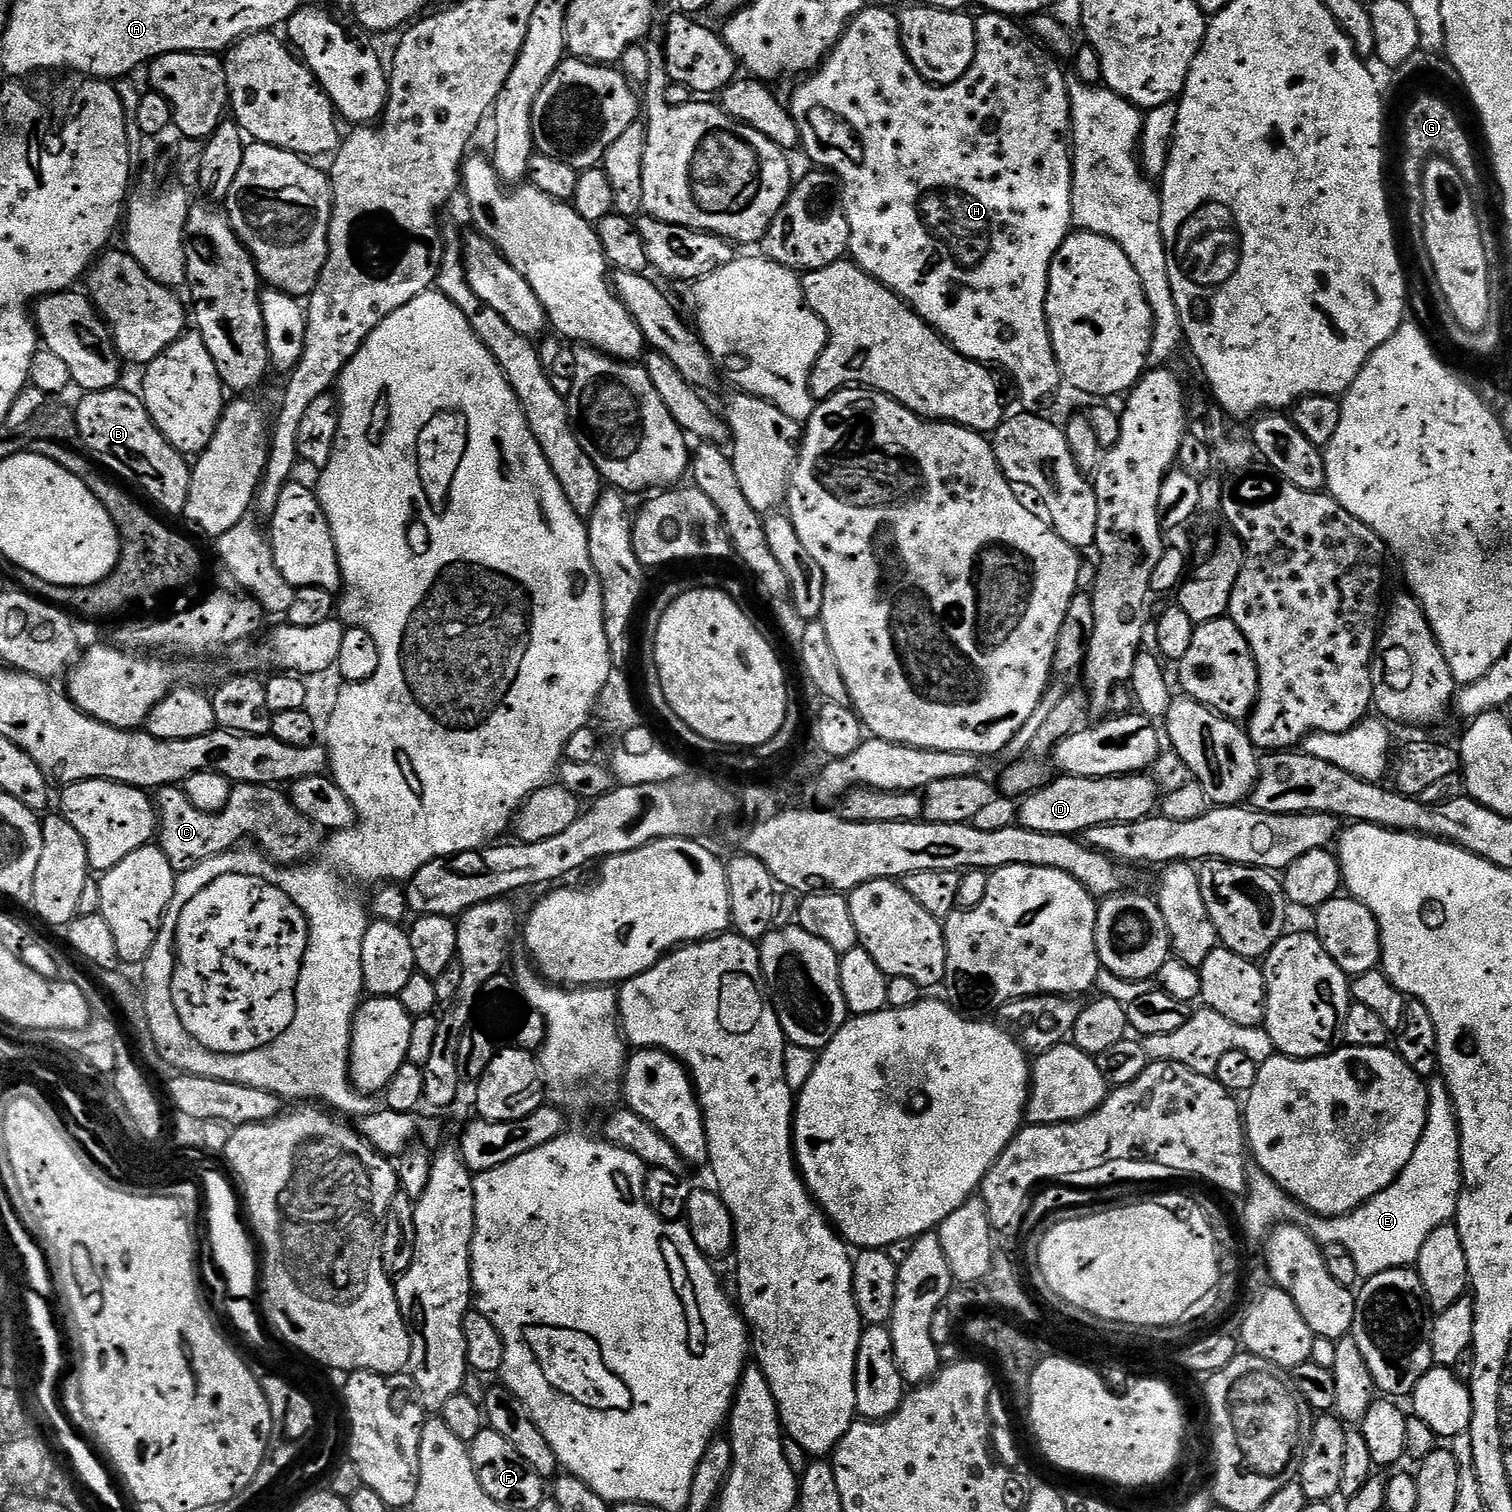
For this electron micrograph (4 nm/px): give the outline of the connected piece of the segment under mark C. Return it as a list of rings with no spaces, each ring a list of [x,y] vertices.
[[[236,784],[230,794],[230,802],[220,812],[203,812],[198,810],[190,802],[190,798],[184,793],[183,787],[169,786],[159,789],[155,793],[154,803],[158,817],[158,847],[164,851],[170,866],[178,874],[190,870],[201,860],[208,860],[212,856],[217,856],[223,852],[231,852],[237,847],[239,840],[244,840],[247,836],[256,839],[255,847],[263,852],[265,856],[274,864],[281,866],[295,866],[311,861],[313,857],[321,851],[322,832],[317,825],[310,822],[310,818],[302,815],[297,808],[292,805],[291,799],[284,796],[279,787],[266,784]]]

